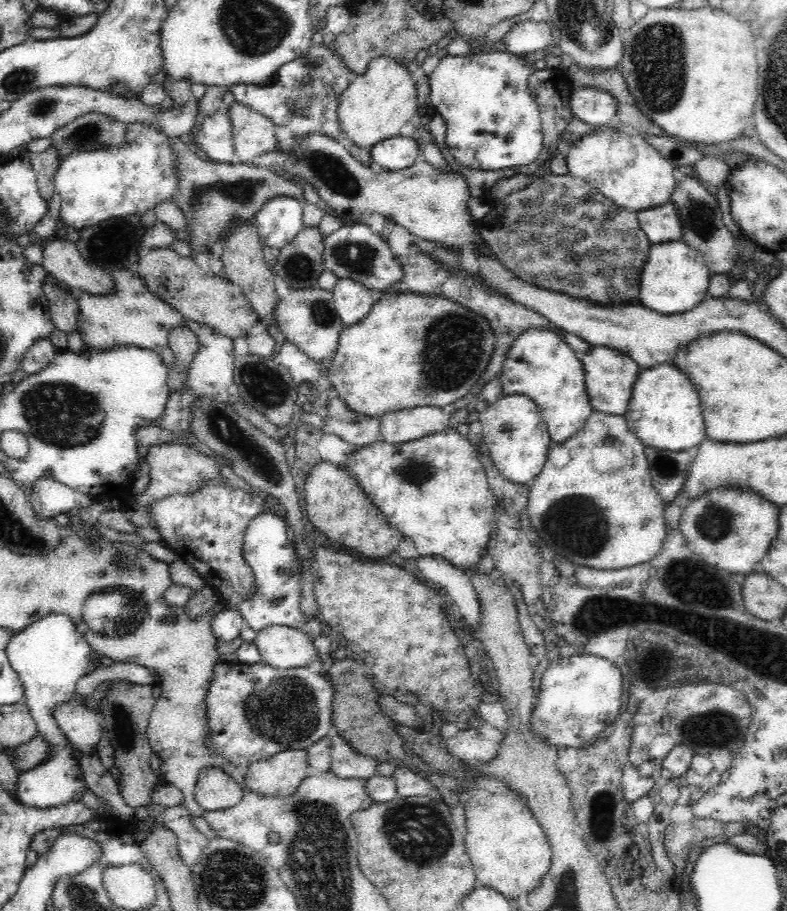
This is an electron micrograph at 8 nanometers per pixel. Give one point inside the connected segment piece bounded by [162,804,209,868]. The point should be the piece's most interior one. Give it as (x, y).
(190, 843)

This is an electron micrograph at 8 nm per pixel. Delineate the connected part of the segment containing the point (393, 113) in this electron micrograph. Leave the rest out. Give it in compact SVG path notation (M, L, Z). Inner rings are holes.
M380 56L372 60L363 75L356 75L340 95L337 118L340 133L354 145L371 149L378 142L398 136L417 110L415 76L395 60Z

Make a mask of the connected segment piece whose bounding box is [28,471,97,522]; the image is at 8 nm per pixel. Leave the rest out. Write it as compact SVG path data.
M50 472L42 480L34 483L28 491L28 500L38 519L48 522L59 513L67 513L77 509L84 510L96 504L96 499L84 495L72 488L52 479Z

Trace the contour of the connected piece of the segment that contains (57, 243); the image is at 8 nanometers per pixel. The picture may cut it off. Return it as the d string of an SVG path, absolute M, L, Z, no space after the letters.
M50 237L47 239L42 250L41 266L50 273L63 287L85 290L90 294L108 294L114 290L112 275L105 273L96 264L86 260L77 249L77 244L66 239L66 237Z

